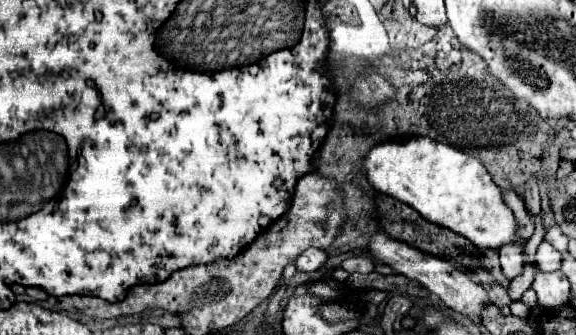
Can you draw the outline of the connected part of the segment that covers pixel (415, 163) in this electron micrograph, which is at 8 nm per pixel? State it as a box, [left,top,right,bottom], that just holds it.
[363,136,517,248]

